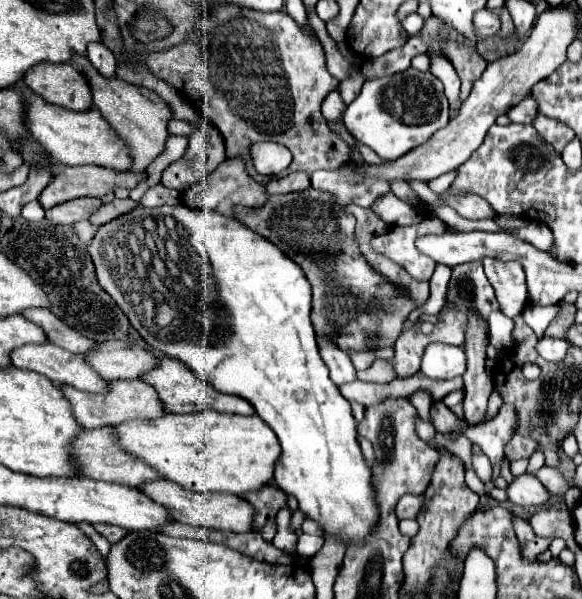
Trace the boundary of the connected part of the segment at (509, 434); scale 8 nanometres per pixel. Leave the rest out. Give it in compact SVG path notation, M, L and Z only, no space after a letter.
M503 404L497 416L493 416L481 426L467 428L465 436L471 442L479 444L485 456L489 456L491 464L495 466L505 458L503 448L513 438L515 432L517 432L517 410L511 404Z

